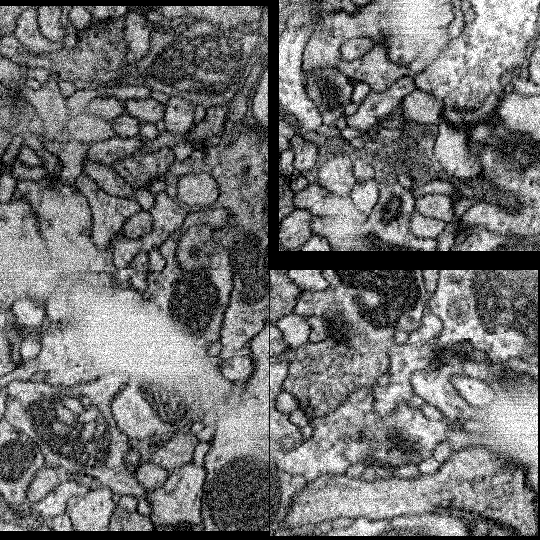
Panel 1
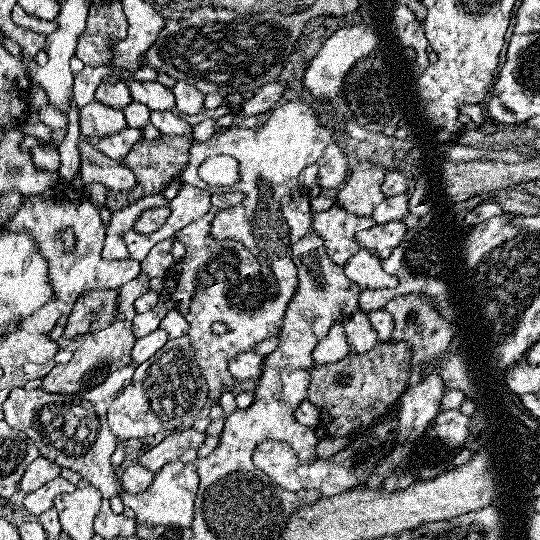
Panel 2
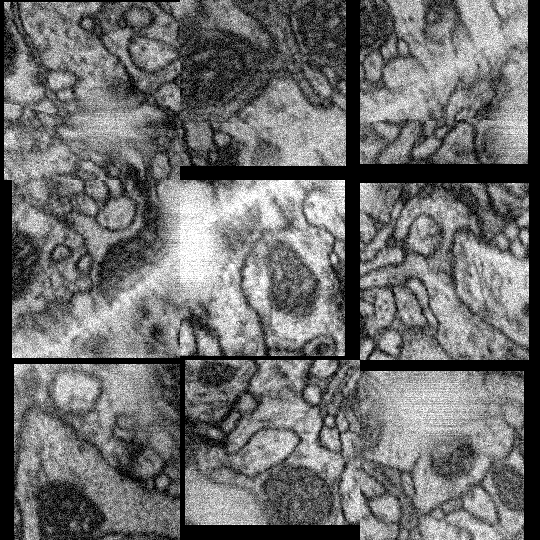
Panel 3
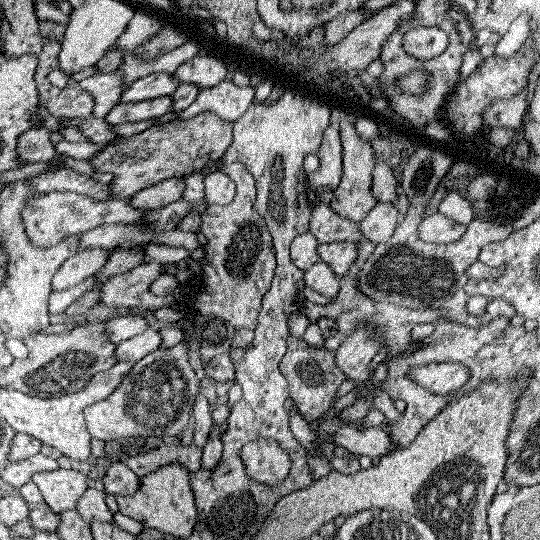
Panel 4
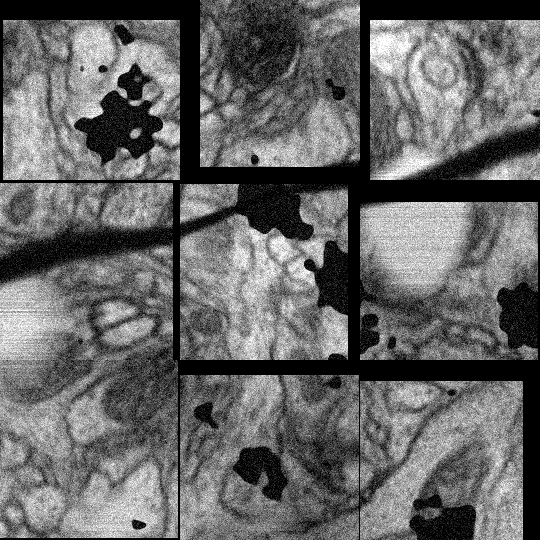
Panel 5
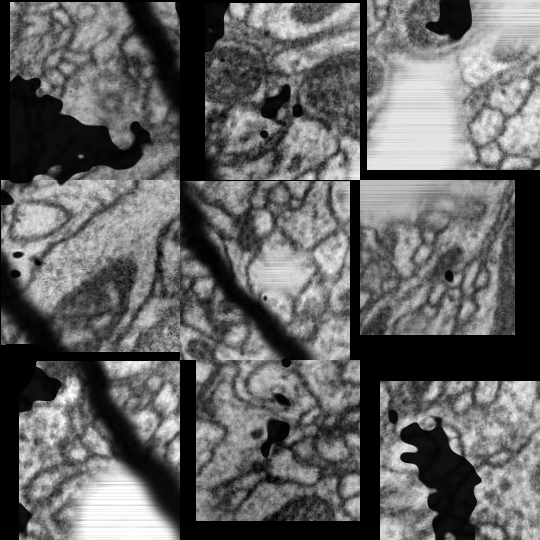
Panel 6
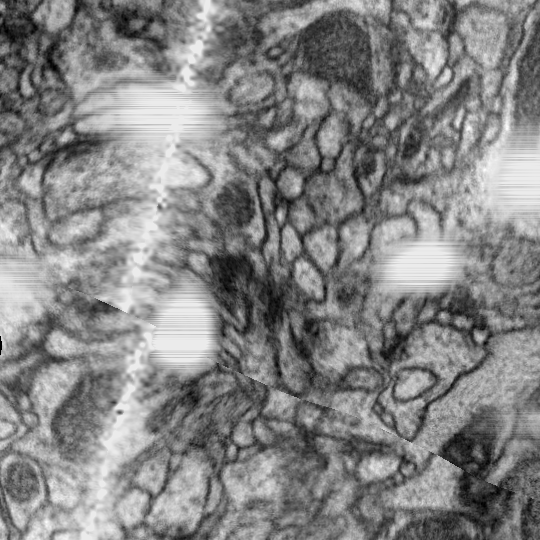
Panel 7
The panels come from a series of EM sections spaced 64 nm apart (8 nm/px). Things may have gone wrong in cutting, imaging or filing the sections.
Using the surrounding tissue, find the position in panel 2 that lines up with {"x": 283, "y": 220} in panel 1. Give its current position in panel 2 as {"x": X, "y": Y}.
{"x": 297, "y": 239}

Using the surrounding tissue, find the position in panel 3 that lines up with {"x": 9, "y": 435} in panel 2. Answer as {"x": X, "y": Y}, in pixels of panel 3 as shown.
{"x": 511, "y": 466}

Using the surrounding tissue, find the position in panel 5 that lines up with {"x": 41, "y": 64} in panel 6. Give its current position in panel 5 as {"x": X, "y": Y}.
{"x": 189, "y": 435}

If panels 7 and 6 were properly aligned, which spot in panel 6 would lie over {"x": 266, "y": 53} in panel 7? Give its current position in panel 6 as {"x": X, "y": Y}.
{"x": 267, "y": 92}

